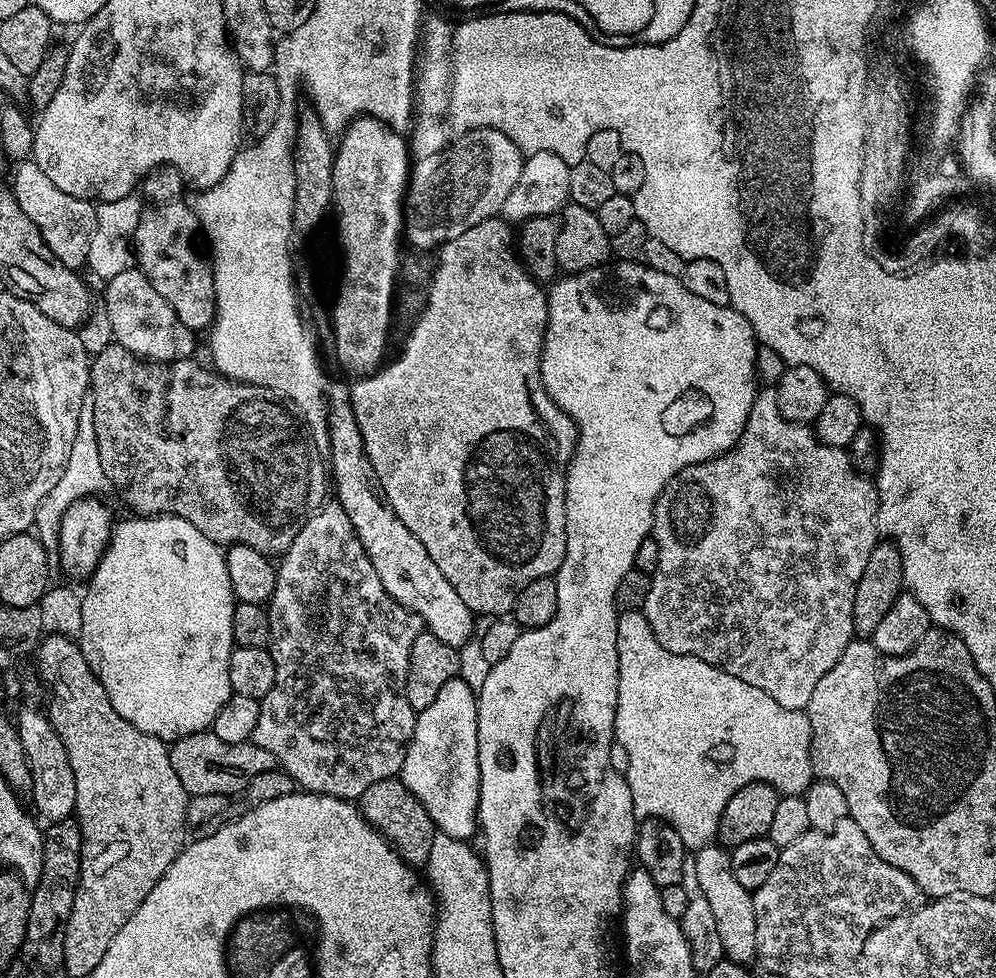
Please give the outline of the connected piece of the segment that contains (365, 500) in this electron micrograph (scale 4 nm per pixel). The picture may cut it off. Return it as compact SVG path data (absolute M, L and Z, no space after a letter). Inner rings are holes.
M342 382L342 384L334 385L333 388L331 385L327 389L327 394L328 448L330 453L332 452L330 480L334 485L334 492L336 488L335 503L340 504L342 510L346 510L350 522L354 522L354 530L358 534L370 562L374 562L374 570L378 570L378 578L382 578L382 586L386 590L386 594L390 594L390 598L394 598L402 606L406 606L411 612L418 614L422 618L425 629L433 632L438 638L442 638L442 642L446 642L446 646L459 650L474 636L474 613L468 609L466 602L462 602L462 598L458 598L458 590L454 590L454 586L450 586L450 582L446 582L446 578L442 578L442 570L438 570L438 566L434 566L434 558L430 558L430 554L426 554L426 546L422 546L422 542L418 542L418 538L414 538L414 534L410 534L410 530L406 530L402 518L398 518L398 514L394 514L388 501L378 491L377 485L373 483L372 467L368 461L368 455L364 452L362 434L358 430L358 422L354 418L354 410L348 397L348 384Z

